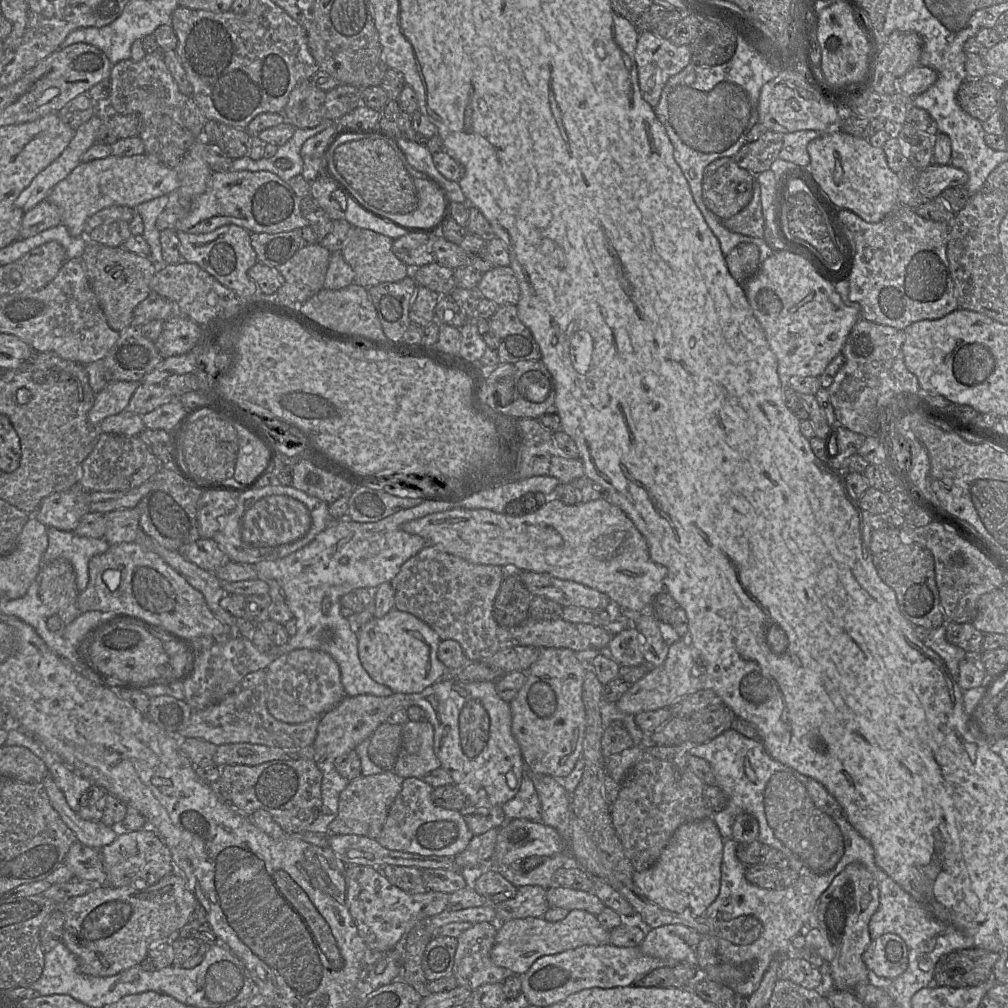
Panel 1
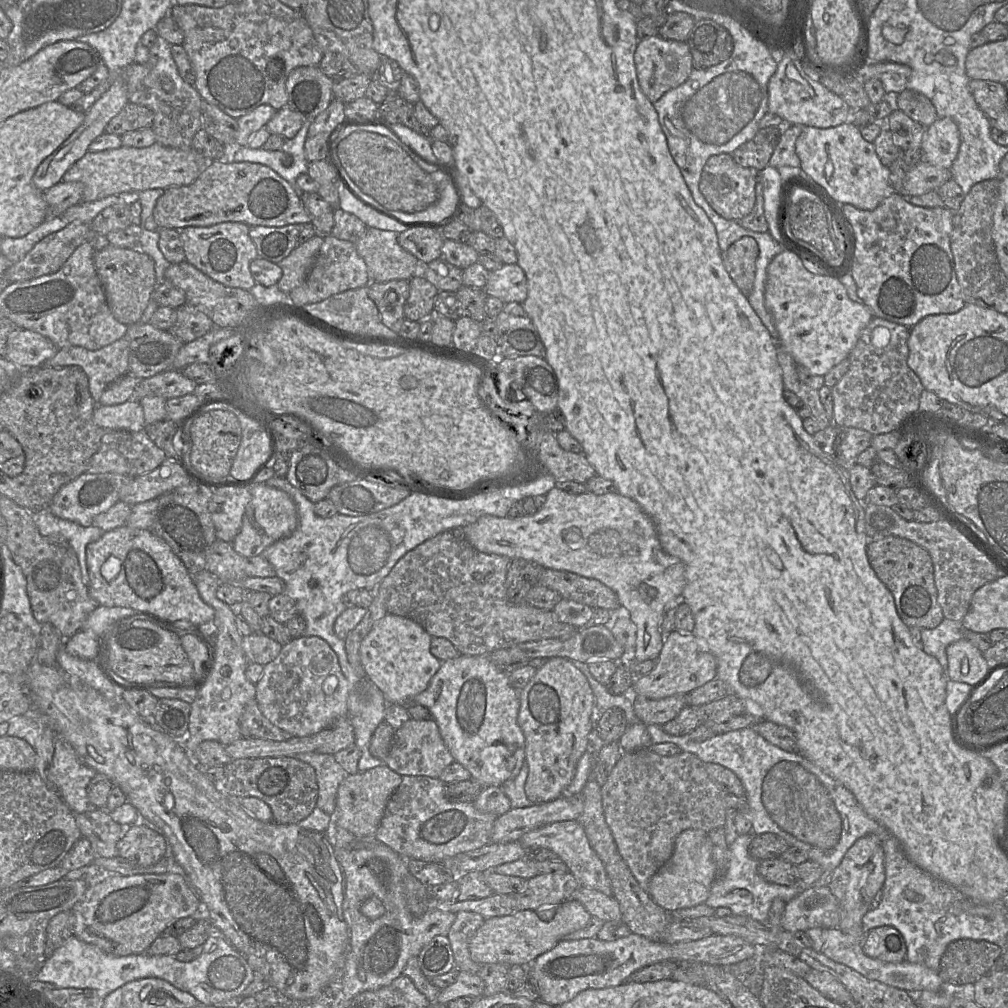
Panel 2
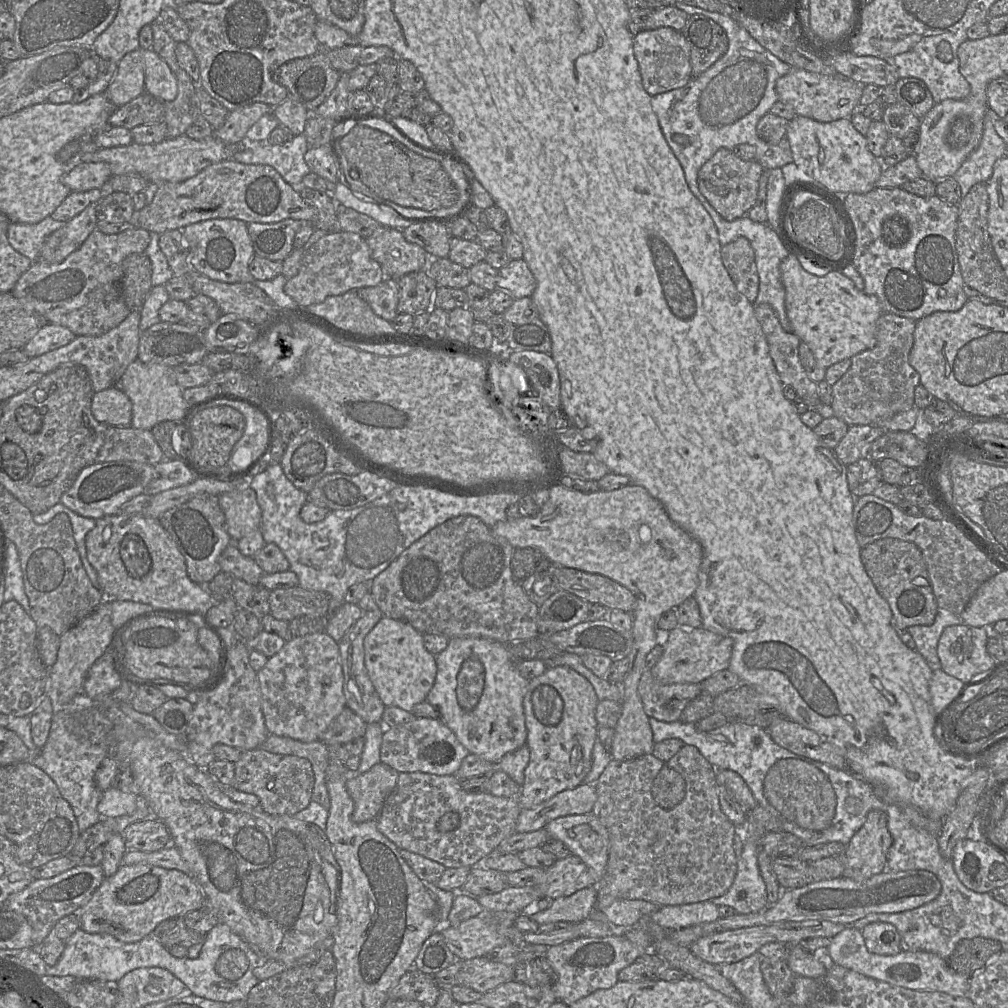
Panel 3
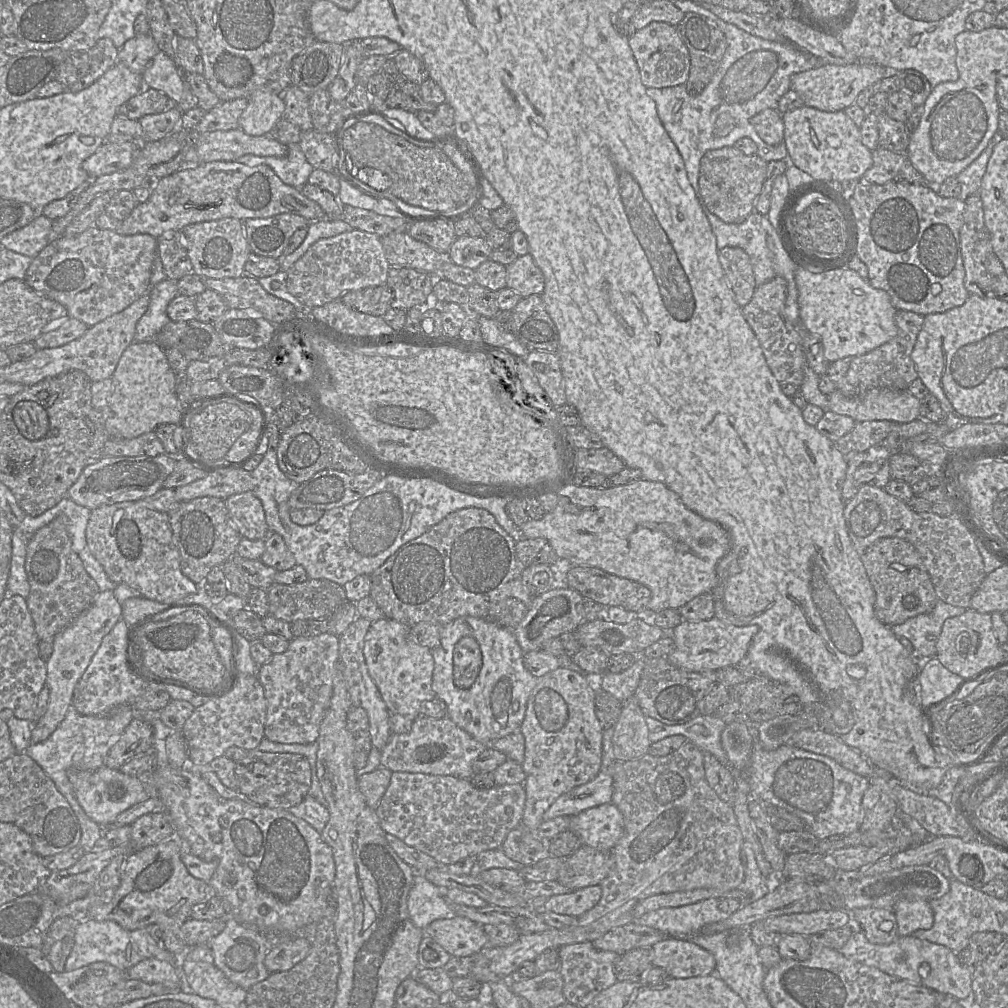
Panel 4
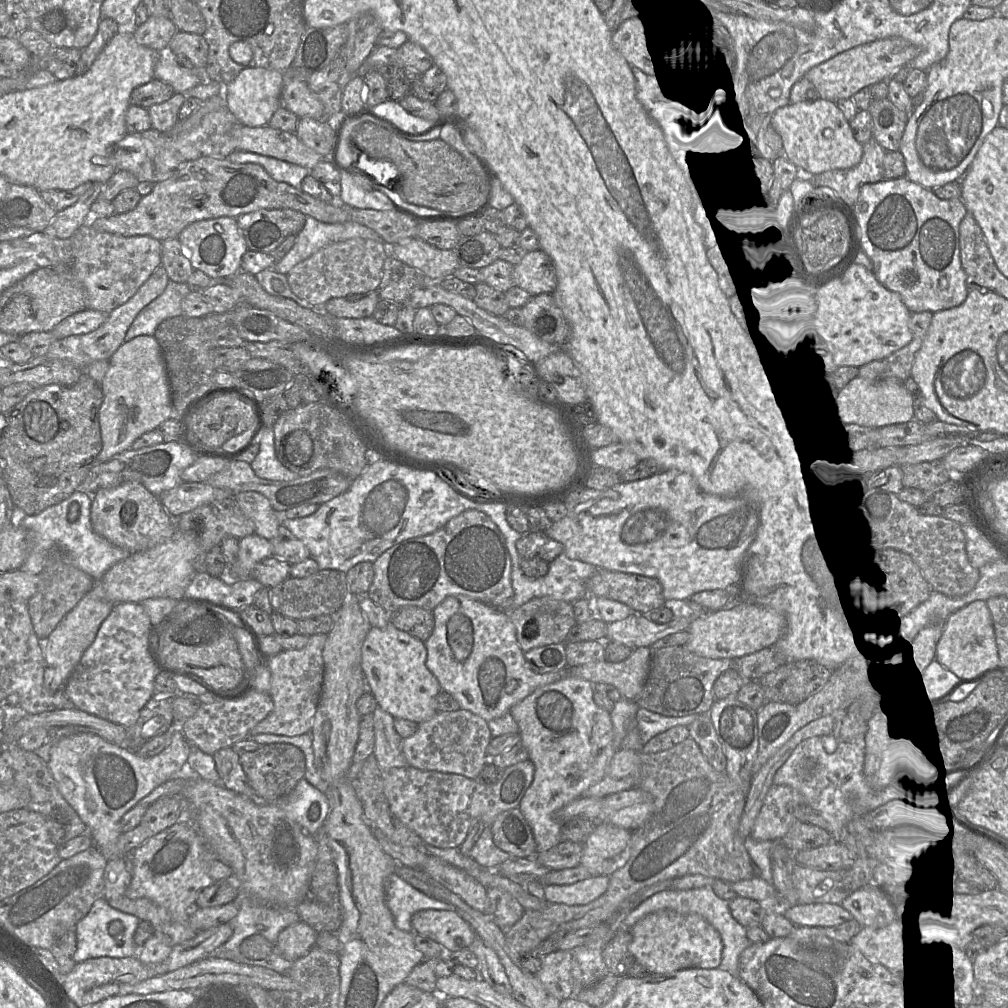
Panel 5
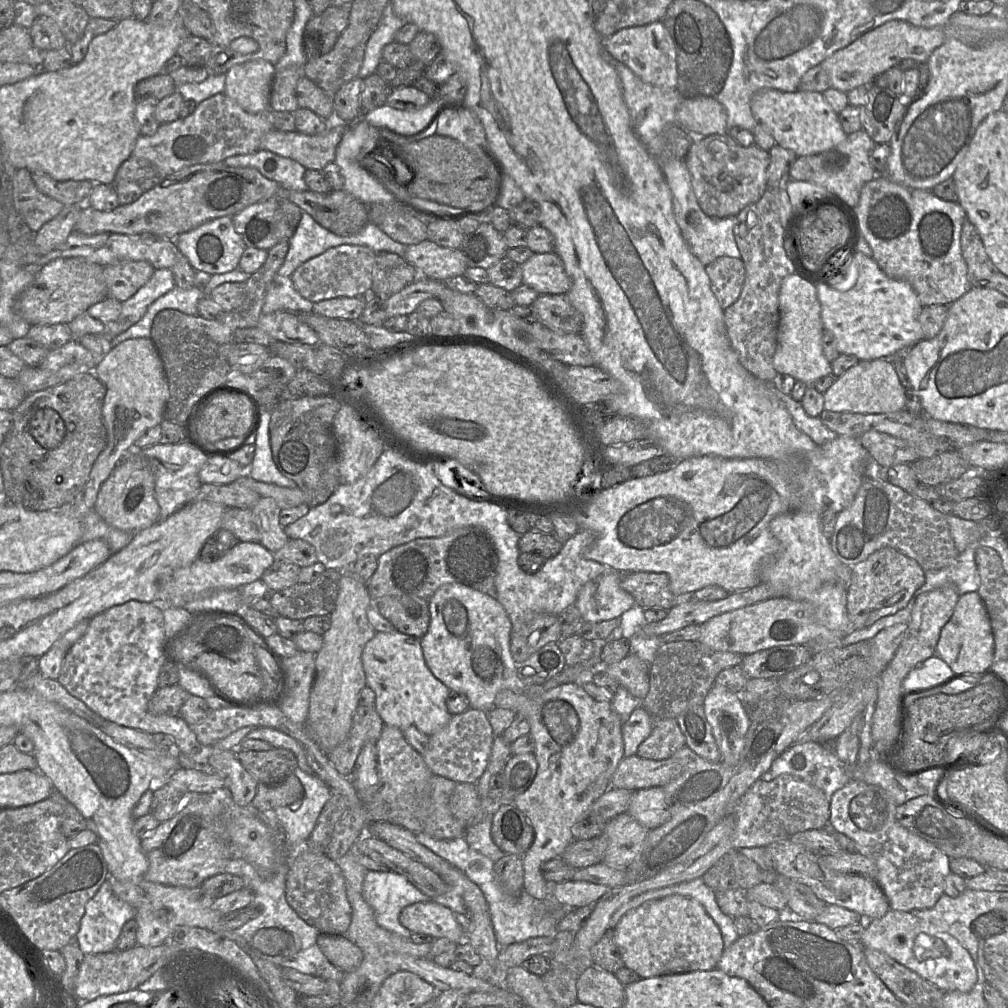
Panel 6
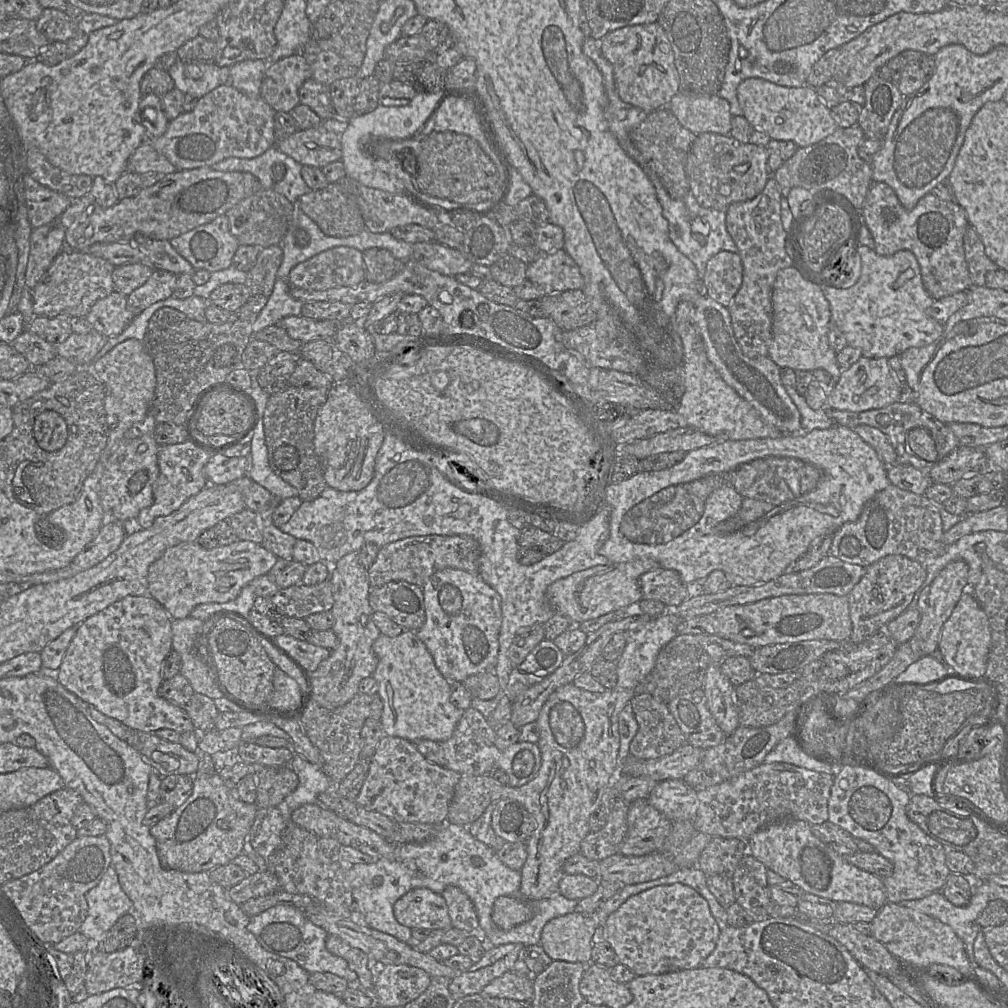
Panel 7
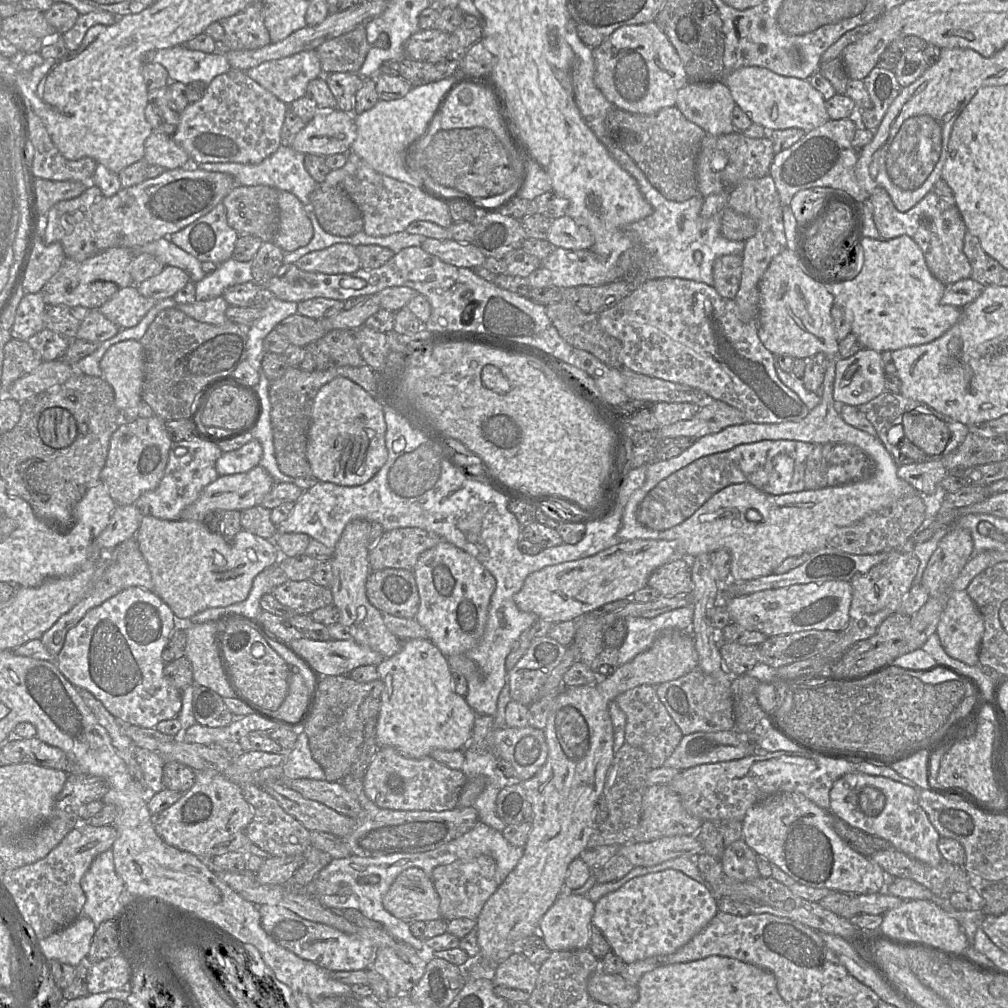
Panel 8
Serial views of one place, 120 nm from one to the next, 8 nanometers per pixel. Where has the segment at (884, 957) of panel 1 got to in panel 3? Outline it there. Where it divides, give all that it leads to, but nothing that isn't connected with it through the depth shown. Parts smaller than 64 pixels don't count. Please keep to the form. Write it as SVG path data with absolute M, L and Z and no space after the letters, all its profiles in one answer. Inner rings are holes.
M873 922L866 925L861 933L870 953L877 955L896 955L902 948L902 937L890 923Z

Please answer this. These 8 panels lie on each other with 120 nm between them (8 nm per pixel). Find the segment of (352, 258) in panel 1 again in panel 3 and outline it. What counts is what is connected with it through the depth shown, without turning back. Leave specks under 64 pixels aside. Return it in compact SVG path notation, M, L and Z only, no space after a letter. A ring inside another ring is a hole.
M381 226L366 238L366 242L386 278L398 279L405 274L425 270L431 261L422 247L405 239L402 229Z

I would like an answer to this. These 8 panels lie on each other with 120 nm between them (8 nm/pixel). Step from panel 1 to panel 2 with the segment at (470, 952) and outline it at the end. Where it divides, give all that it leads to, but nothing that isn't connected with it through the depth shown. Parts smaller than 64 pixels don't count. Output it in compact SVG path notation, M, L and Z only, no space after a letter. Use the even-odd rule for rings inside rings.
M476 912L456 913L456 918L446 936L450 940L457 971L478 974L481 970L482 965L471 959L469 943L484 920L483 916Z

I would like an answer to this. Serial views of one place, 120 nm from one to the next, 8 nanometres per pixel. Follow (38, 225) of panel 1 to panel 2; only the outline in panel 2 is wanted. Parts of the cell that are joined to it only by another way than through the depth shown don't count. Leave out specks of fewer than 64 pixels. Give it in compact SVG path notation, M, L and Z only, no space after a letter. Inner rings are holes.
M60 181L44 192L48 217L61 216L69 207L82 201L84 186L80 182Z

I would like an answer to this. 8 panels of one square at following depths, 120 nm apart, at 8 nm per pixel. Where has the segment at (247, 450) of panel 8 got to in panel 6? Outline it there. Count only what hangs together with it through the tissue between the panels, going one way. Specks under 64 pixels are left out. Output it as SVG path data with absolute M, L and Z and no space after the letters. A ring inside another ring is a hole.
M207 457L198 475L202 484L229 484L245 474L247 474L247 468L234 460Z

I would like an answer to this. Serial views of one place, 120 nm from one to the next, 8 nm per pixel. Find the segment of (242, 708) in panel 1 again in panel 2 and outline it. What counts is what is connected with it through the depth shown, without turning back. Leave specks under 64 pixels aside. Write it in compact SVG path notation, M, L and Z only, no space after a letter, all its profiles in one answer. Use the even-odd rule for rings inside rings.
M256 699L250 700L240 717L240 730L243 738L259 738L283 741L293 736L271 723L260 711Z

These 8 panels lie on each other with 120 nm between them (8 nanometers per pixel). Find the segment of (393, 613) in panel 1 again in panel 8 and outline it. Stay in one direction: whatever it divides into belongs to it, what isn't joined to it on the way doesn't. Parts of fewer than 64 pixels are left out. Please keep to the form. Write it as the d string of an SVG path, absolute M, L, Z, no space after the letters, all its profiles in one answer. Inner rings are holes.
M409 639L400 650L384 659L377 667L384 688L380 696L380 710L375 737L380 747L389 746L408 758L419 759L435 750L464 750L472 736L475 712L464 697L453 689L452 671L447 657L429 639Z

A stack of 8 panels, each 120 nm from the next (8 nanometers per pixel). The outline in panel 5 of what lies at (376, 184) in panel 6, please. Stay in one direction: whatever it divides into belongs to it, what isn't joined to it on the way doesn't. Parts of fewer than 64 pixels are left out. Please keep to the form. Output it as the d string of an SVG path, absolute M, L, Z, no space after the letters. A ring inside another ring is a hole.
M340 171L341 193L338 200L352 208L392 210L395 204L382 192L372 188L370 178Z

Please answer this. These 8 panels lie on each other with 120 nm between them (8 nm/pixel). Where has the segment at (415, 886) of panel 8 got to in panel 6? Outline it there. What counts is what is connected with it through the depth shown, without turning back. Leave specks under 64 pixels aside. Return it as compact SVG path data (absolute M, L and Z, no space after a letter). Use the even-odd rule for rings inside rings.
M434 900L406 906L399 921L412 933L427 934L434 939L447 938L456 944L466 939L466 929L458 922L457 915Z

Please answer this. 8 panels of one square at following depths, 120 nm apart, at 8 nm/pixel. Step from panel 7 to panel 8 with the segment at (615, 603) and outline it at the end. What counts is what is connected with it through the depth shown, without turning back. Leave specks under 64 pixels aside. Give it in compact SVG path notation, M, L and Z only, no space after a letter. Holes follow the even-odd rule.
M635 539L635 540L630 540L630 541L622 541L614 546L611 546L605 550L600 551L599 553L593 556L589 556L589 557L582 558L582 559L575 560L575 561L563 562L563 563L556 564L556 565L546 566L538 571L531 573L525 579L525 582L521 590L514 596L514 601L517 607L521 611L533 613L538 617L538 619L544 619L552 623L560 623L560 622L565 622L565 621L570 621L570 620L576 620L582 615L589 613L595 609L598 609L607 603L610 603L610 602L613 602L619 599L631 597L636 591L647 586L649 576L652 574L652 572L655 569L666 564L673 558L683 558L683 557L677 557L677 543L675 541L662 540L662 539Z

